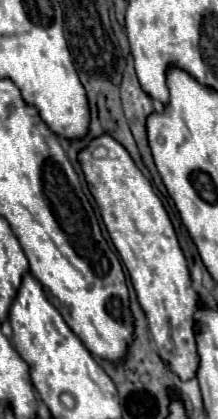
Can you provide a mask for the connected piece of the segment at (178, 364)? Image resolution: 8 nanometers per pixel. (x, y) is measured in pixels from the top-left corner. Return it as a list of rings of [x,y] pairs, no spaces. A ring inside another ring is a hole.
[[[108,134],[94,138],[84,150],[80,150],[78,162],[112,244],[128,268],[160,358],[180,380],[190,380],[198,368],[194,310],[200,296],[190,286],[186,258],[160,198],[154,194],[152,184],[138,170],[124,146],[114,138],[108,138]]]

